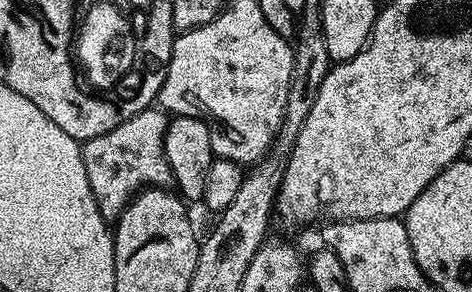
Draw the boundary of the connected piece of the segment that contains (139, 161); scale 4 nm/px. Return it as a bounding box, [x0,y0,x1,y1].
[82,107,172,218]

